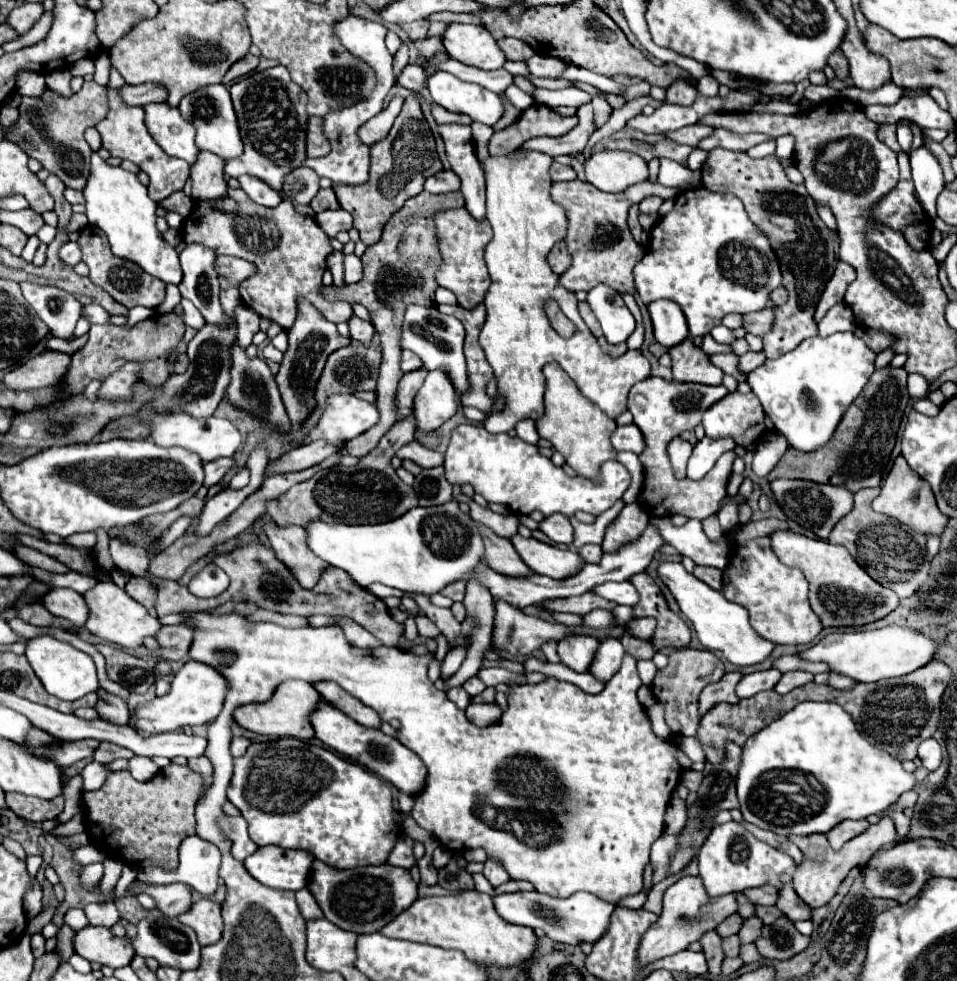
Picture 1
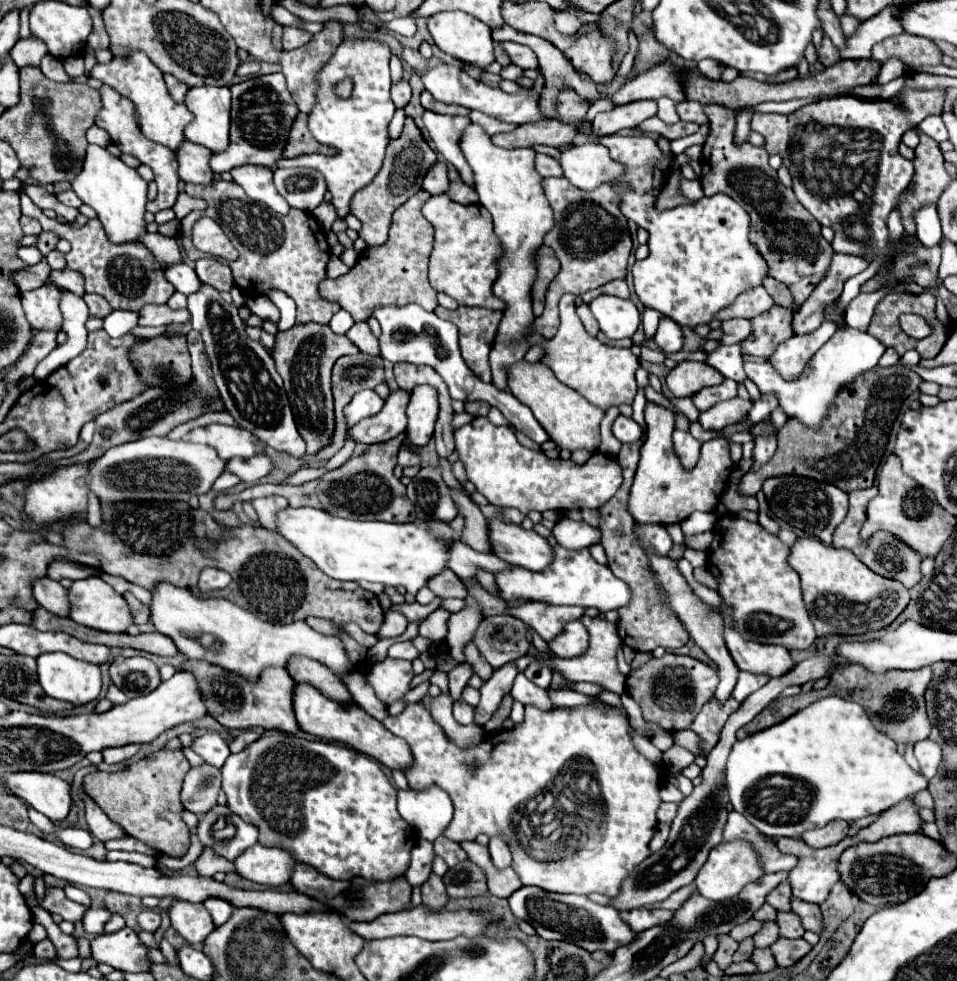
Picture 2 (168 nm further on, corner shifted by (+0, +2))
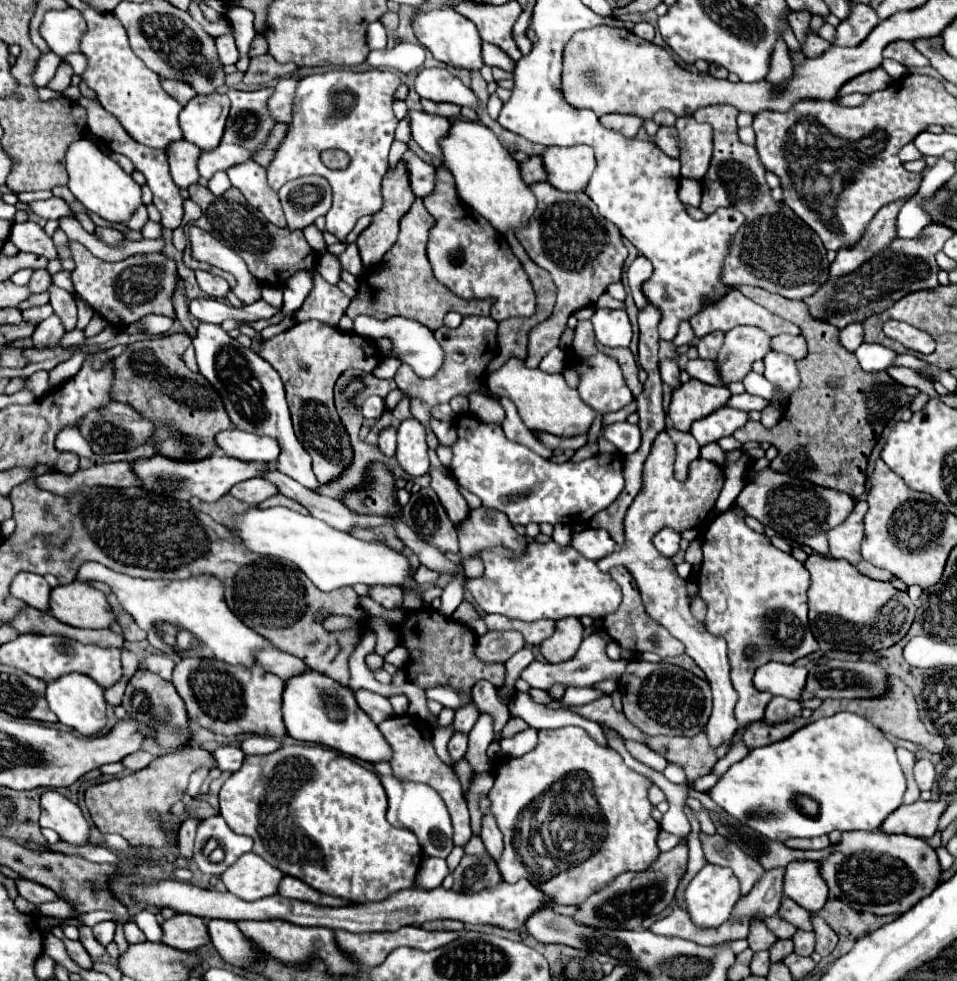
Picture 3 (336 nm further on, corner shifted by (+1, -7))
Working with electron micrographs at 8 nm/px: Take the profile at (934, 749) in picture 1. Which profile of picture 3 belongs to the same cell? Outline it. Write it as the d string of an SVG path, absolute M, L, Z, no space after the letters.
M920 759L920 761L916 761L916 765L914 765L914 779L916 779L920 791L928 791L928 789L932 789L934 779L936 779L934 765L932 765L928 759Z

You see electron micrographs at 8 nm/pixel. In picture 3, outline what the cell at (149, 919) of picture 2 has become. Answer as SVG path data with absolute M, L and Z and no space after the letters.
M130 921L130 923L126 923L124 925L124 937L126 937L126 941L130 943L130 945L134 945L134 943L142 943L142 941L146 941L146 937L144 937L144 933L138 929L138 925L134 923L134 921Z

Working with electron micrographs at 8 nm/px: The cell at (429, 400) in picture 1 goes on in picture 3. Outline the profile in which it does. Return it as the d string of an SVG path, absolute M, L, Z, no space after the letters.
M406 419L398 427L398 465L410 475L420 477L430 469L428 461L428 445L424 435L424 425L418 419Z

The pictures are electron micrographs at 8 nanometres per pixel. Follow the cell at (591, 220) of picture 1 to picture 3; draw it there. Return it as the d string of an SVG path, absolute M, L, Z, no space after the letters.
M546 181L530 185L530 191L536 195L538 207L528 225L516 229L514 233L530 259L552 275L558 289L554 313L530 331L530 355L524 363L526 367L534 369L540 365L542 357L548 351L560 345L560 337L566 329L568 317L576 309L594 307L608 285L620 281L622 265L628 257L628 251L622 243L622 235L618 235L618 229L614 229L610 221L598 215L598 207L584 193L564 193L554 189Z

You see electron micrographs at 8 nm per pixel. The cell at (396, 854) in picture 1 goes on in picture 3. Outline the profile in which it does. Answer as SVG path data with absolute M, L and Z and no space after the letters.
M428 857L420 871L418 871L418 879L416 879L416 887L422 887L422 889L434 889L434 887L440 887L442 881L446 879L446 875L450 875L450 869L446 865L444 859L438 859L438 857Z

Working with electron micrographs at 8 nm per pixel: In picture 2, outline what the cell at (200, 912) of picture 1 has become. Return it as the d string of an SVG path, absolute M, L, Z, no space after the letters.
M175 902L169 910L171 926L189 942L189 944L203 944L205 938L215 930L211 914L203 904L191 902Z

